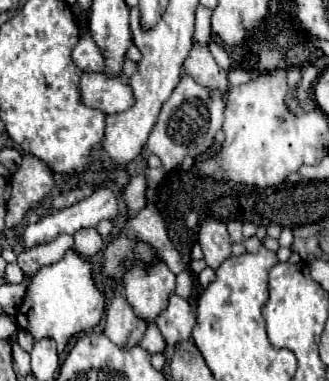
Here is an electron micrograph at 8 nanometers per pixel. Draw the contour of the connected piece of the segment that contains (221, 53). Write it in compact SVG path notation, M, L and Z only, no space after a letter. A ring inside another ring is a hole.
M211 41L211 43L209 43L209 51L211 51L211 55L215 57L215 61L217 61L219 67L223 67L223 69L229 69L229 67L231 67L231 63L229 63L229 55L227 55L227 51L223 49L223 45Z

